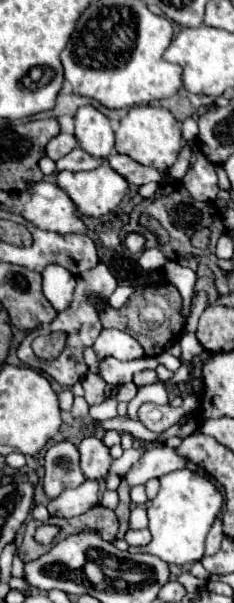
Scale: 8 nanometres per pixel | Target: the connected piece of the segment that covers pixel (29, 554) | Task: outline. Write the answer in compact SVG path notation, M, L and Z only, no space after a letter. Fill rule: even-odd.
M28 521L28 523L26 523L24 539L22 539L20 549L18 549L22 561L34 561L36 557L48 553L48 549L52 547L52 545L40 545L40 543L36 543L36 539L34 539L34 531L36 531L40 525L42 525L42 521Z

